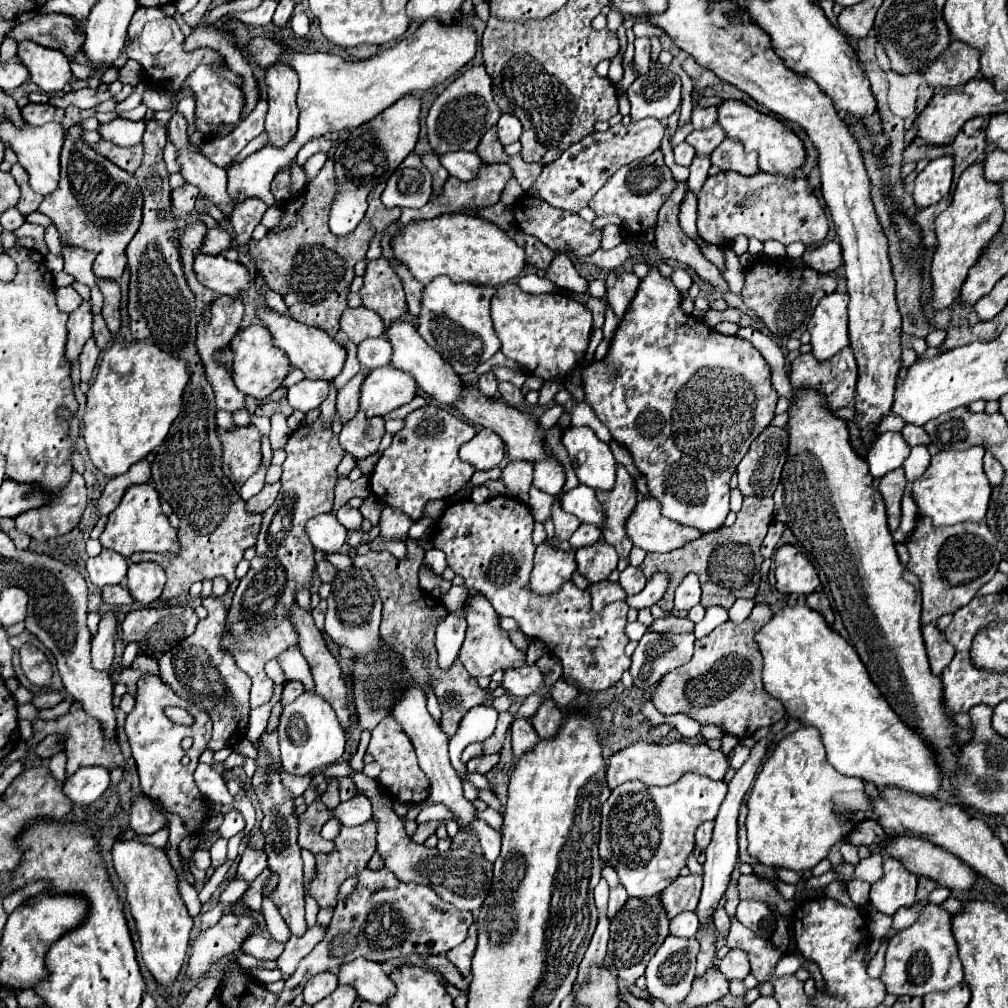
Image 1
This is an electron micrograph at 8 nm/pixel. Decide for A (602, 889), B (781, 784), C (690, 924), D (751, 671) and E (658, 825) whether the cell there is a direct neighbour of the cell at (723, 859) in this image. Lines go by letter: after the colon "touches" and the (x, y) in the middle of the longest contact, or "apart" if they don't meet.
A: apart
B: touches (753, 780)
C: touches (699, 922)
D: touches (778, 720)
E: touches (722, 802)

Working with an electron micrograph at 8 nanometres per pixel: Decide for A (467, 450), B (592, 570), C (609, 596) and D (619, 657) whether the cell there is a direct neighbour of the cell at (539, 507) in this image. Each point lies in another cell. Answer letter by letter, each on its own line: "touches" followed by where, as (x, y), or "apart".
A: apart
B: apart
C: apart
D: touches (530, 512)

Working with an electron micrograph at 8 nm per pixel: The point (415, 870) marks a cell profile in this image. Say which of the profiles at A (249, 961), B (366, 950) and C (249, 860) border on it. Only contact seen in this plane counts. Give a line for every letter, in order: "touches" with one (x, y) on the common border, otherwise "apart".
A: apart
B: touches (432, 889)
C: apart

